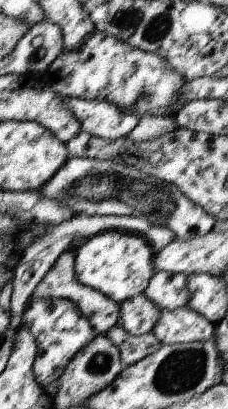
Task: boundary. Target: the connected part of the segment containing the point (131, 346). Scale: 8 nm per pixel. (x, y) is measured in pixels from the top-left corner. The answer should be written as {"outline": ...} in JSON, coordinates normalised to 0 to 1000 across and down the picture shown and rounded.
{"outline":[[[500,792],[461,822],[513,848],[535,897],[592,890],[636,868],[684,858],[706,839],[667,819],[667,812],[610,822],[570,819],[535,797]]]}

